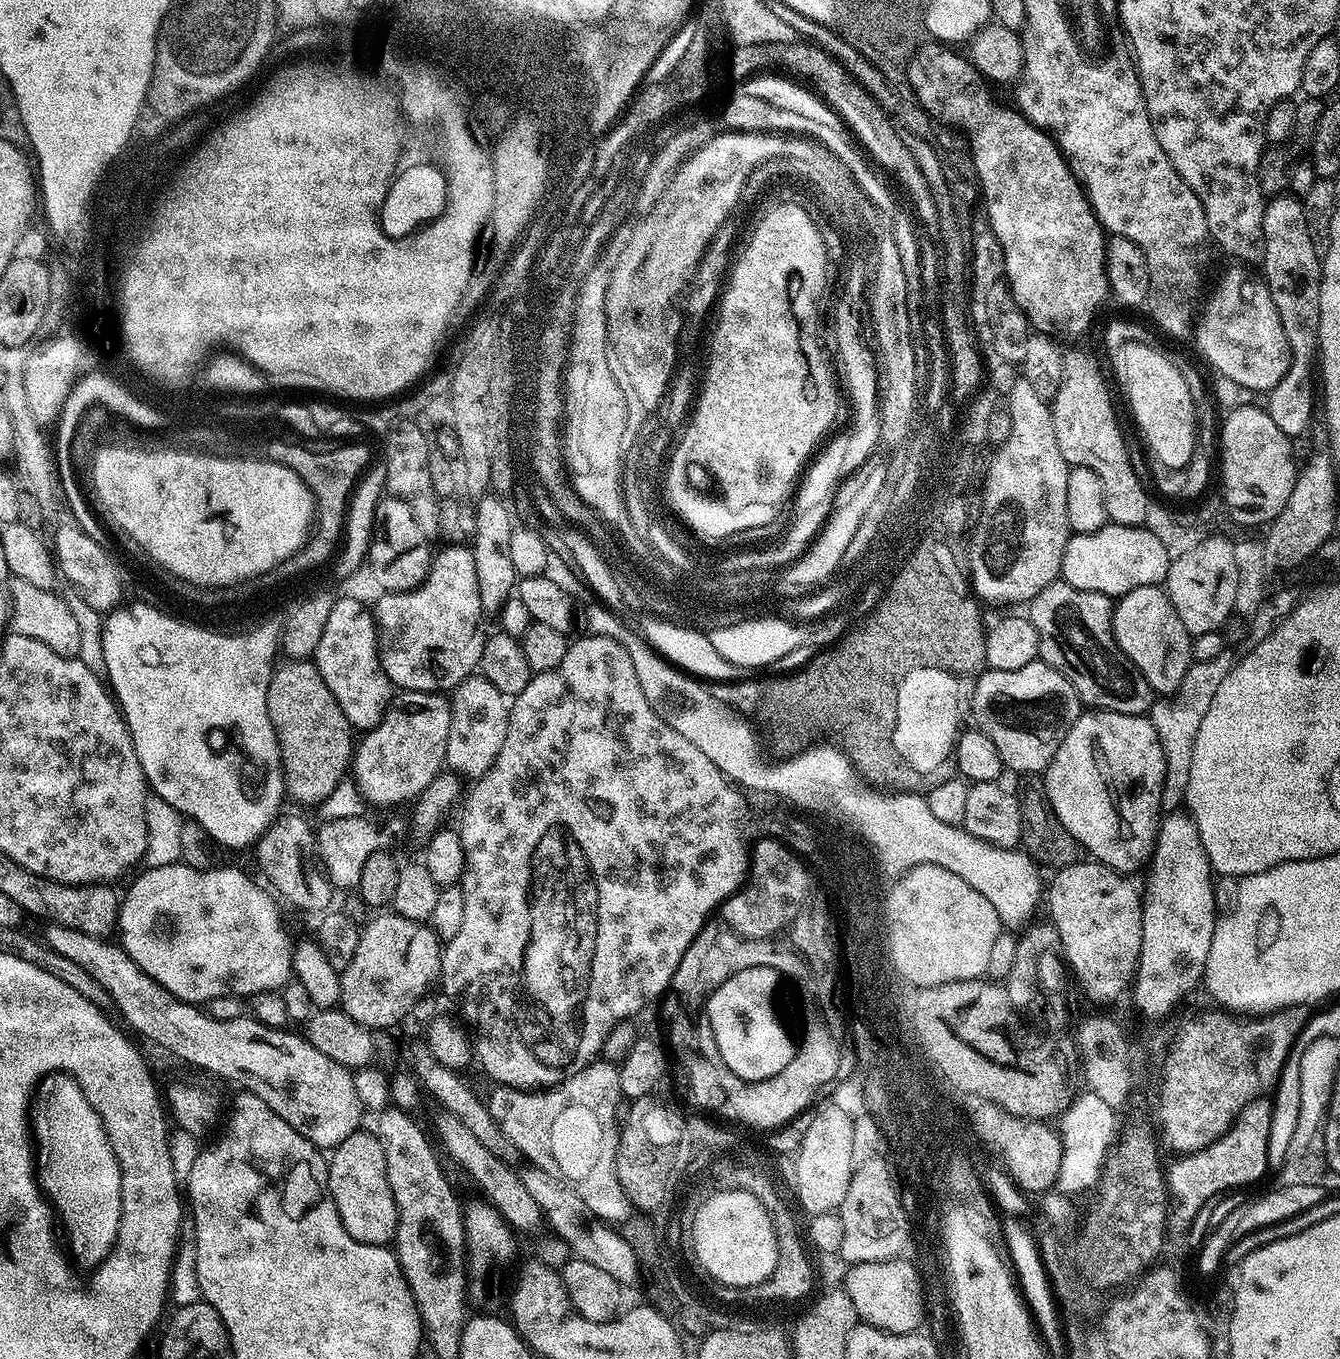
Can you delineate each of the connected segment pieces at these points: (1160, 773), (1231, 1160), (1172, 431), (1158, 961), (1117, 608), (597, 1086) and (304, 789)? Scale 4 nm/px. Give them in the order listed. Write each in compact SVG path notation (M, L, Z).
M1088 710L1070 726L1066 738L1062 738L1058 754L1054 754L1042 773L1042 787L1054 814L1058 814L1058 822L1078 838L1085 853L1093 861L1112 866L1114 871L1121 873L1136 867L1148 855L1152 831L1157 828L1157 819L1162 812L1160 795L1165 774L1162 746L1147 715Z
M1235 1124L1219 1138L1212 1140L1208 1148L1200 1153L1199 1159L1186 1167L1187 1173L1196 1178L1192 1188L1192 1200L1200 1204L1227 1188L1236 1188L1239 1184L1252 1184L1260 1180L1264 1172L1269 1171L1268 1145L1264 1142L1264 1132L1270 1134L1270 1124Z
M1138 339L1135 344L1128 344L1128 348L1120 348L1116 352L1116 360L1110 365L1111 371L1116 372L1116 380L1128 399L1128 408L1148 443L1149 453L1161 460L1166 466L1174 468L1186 468L1191 461L1191 456L1198 445L1197 440L1192 436L1192 406L1188 408L1188 391L1184 388L1184 380L1176 372L1172 372L1175 359L1171 355L1159 350L1156 354L1149 353L1148 348L1141 348L1143 339Z
M1179 810L1164 816L1164 836L1160 836L1160 852L1156 852L1156 865L1152 868L1151 887L1148 892L1147 915L1142 922L1142 946L1140 962L1136 965L1134 992L1136 988L1136 1008L1148 1020L1163 1021L1172 1011L1170 1006L1184 988L1192 988L1196 984L1196 976L1205 976L1209 939L1212 937L1212 899L1218 895L1212 888L1214 869L1208 860L1206 850L1202 846L1202 838L1198 834L1196 822L1183 815Z
M1163 587L1135 588L1119 597L1112 610L1112 633L1120 649L1150 682L1153 693L1171 694L1178 690L1186 670L1194 662L1194 640L1186 626L1182 626L1182 618L1178 618L1178 610L1174 610Z
M600 1058L569 1080L543 1090L493 1087L491 1100L496 1125L518 1146L521 1157L549 1174L555 1173L604 1222L628 1218L624 1210L618 1210L614 1198L616 1148L620 1144L614 1106L622 1099L620 1076L614 1074L620 1074L619 1067Z
M311 659L292 660L275 669L272 681L266 694L266 704L270 710L270 722L274 726L276 735L280 737L280 760L284 763L284 781L286 792L300 804L312 804L318 806L326 799L340 781L345 779L347 770L354 760L354 729L346 714L342 712L342 706L330 694L330 686L322 678L322 674L316 669Z

